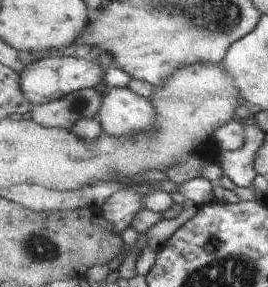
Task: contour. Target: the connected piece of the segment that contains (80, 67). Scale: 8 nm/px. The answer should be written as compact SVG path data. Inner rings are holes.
M72 55L60 57L45 57L37 62L29 63L20 72L20 85L26 101L34 105L42 105L61 100L68 94L81 89L100 88L101 72L96 61L87 61L83 58L74 58Z

